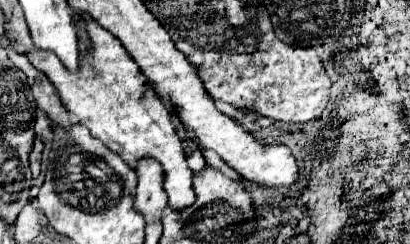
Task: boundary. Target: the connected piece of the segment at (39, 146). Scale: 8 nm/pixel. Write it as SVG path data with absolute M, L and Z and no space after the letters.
M35 140L35 146L33 146L33 150L31 150L31 156L29 156L29 162L31 162L31 172L33 172L33 176L35 176L35 178L39 176L41 152L43 152L43 142L41 142L41 140Z

